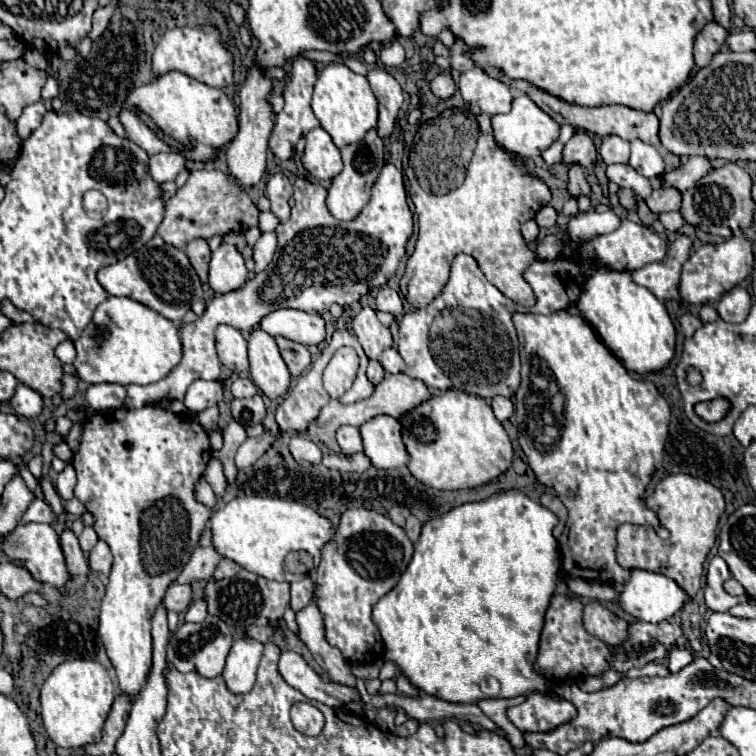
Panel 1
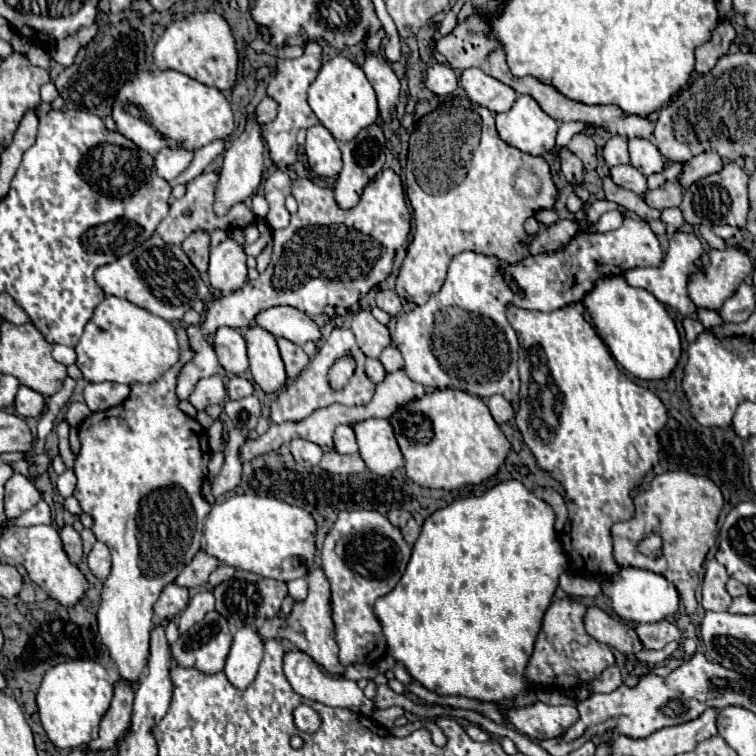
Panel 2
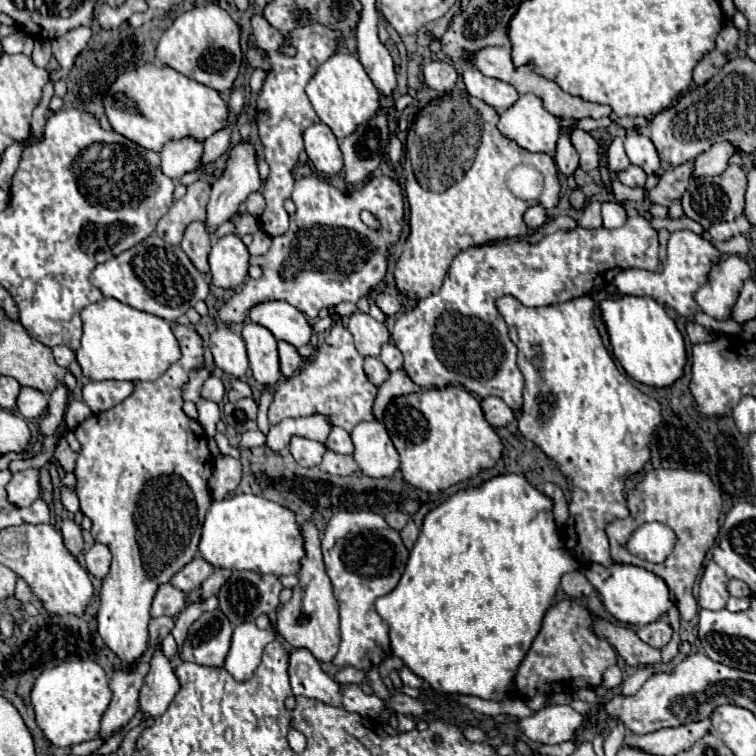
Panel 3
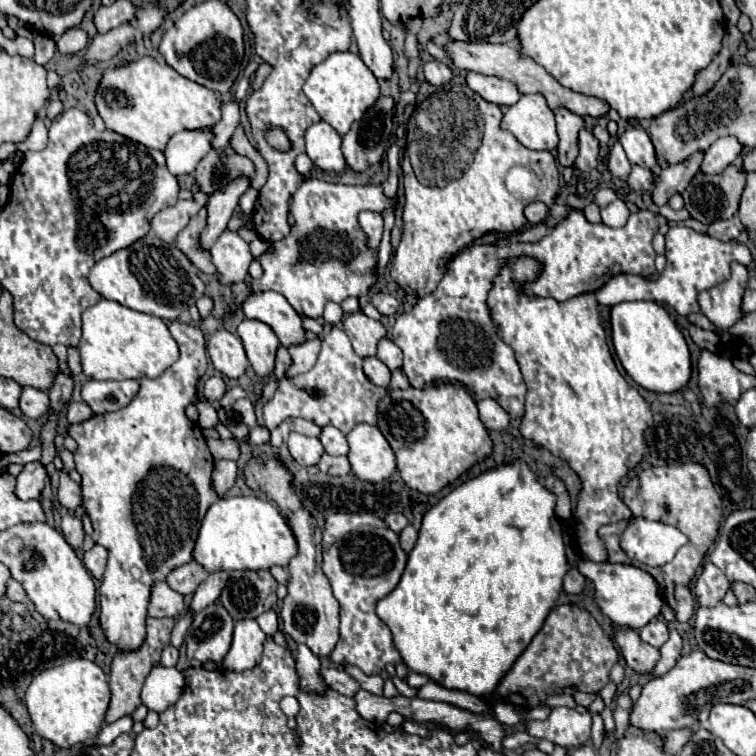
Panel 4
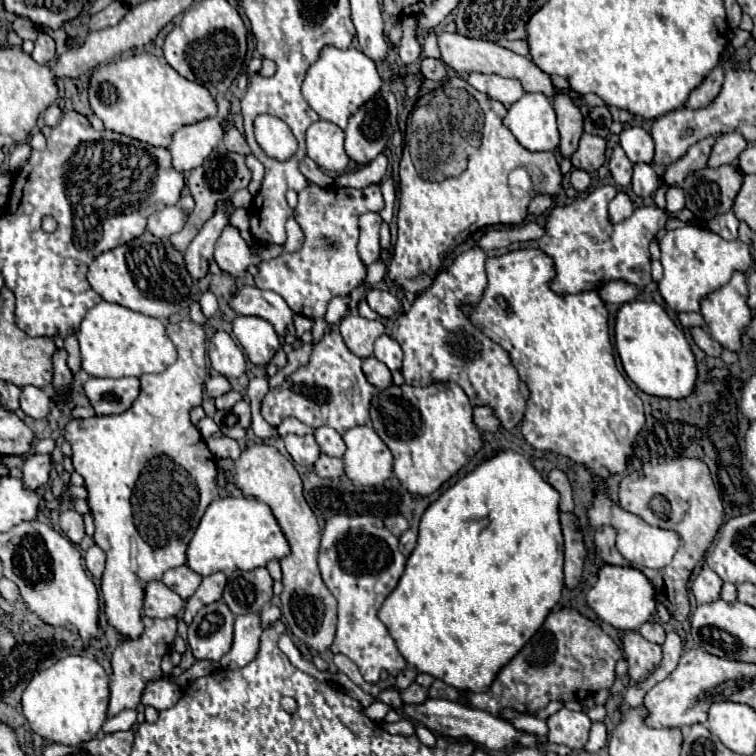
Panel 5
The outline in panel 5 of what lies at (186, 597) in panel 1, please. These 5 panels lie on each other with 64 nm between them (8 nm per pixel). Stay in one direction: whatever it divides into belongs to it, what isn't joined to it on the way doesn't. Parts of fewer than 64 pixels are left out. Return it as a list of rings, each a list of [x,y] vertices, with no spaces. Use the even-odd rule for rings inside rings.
[[[152,580],[146,584],[144,598],[144,614],[150,618],[172,618],[180,616],[184,608],[184,600],[172,592],[164,582]]]

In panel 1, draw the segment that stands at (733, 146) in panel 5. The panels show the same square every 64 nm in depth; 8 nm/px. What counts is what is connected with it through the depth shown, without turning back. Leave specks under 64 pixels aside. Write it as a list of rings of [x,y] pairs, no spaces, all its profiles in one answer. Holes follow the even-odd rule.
[[[692,156],[686,164],[666,170],[660,180],[664,188],[678,188],[680,192],[686,192],[690,186],[694,186],[702,176],[706,176],[712,170],[708,158]]]

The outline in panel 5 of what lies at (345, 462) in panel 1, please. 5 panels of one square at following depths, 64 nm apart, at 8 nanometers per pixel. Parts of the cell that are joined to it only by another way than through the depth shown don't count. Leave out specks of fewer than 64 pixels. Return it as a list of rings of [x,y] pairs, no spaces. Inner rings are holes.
[[[320,456],[318,462],[314,464],[318,476],[322,478],[340,478],[344,476],[344,462],[342,458],[332,458],[332,456]]]

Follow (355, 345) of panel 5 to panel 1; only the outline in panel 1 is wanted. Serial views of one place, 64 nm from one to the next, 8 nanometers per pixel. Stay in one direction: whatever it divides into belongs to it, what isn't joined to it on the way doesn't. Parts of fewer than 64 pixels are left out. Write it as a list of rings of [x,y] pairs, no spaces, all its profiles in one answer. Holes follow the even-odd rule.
[[[370,306],[362,308],[362,310],[356,314],[356,318],[354,318],[354,322],[352,322],[352,328],[354,328],[354,332],[356,332],[356,336],[358,336],[358,342],[362,344],[364,352],[366,352],[366,356],[368,356],[370,360],[378,360],[380,354],[382,354],[382,350],[392,346],[390,328],[386,328],[386,326],[378,320],[376,312],[374,312]]]

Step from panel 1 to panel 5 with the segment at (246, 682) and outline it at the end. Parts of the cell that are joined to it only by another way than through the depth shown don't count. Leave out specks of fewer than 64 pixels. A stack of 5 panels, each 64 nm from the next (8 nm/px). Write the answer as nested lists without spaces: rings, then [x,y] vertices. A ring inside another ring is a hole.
[[[258,614],[238,616],[234,622],[234,644],[230,652],[220,660],[220,664],[232,670],[250,664],[260,648],[260,636],[262,636],[262,628]]]

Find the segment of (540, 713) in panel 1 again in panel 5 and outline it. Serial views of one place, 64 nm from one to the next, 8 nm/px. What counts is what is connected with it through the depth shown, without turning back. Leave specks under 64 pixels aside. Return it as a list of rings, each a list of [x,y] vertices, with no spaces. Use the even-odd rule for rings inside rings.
[[[568,708],[558,710],[548,720],[548,734],[546,738],[556,744],[564,744],[574,752],[582,750],[588,742],[590,732],[590,718],[584,712],[572,712]]]

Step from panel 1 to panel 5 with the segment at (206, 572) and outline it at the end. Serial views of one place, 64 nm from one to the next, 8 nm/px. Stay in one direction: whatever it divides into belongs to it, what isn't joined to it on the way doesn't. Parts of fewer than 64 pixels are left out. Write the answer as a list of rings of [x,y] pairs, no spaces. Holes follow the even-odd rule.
[[[184,564],[184,566],[178,566],[178,568],[170,568],[170,570],[164,574],[162,582],[164,582],[168,588],[172,588],[176,594],[180,594],[184,600],[188,600],[188,598],[196,592],[196,588],[200,586],[202,576],[196,576],[196,572],[192,572],[192,570]]]

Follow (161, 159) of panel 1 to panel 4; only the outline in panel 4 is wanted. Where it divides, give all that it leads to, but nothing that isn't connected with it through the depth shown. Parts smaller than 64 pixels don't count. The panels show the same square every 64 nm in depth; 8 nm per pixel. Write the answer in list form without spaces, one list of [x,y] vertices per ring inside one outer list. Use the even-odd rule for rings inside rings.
[[[184,130],[172,136],[168,146],[164,148],[168,170],[174,176],[192,174],[198,162],[212,150],[210,138],[212,134],[202,130]]]

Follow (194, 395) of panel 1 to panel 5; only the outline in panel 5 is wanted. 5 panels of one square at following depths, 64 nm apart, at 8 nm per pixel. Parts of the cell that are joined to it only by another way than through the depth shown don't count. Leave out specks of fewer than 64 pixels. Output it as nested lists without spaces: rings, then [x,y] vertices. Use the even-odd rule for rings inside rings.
[[[212,374],[212,376],[206,380],[204,386],[206,386],[206,394],[212,396],[212,398],[218,398],[218,396],[222,396],[222,394],[226,394],[226,392],[230,390],[228,380],[226,380],[224,376],[220,376],[220,374]]]

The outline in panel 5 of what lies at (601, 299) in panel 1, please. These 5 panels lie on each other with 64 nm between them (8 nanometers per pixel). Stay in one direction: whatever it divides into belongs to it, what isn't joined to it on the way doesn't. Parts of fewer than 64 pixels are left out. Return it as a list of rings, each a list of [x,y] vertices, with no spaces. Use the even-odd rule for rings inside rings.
[[[632,300],[616,312],[616,350],[628,378],[646,394],[660,398],[686,398],[696,382],[694,354],[678,326],[656,302]]]

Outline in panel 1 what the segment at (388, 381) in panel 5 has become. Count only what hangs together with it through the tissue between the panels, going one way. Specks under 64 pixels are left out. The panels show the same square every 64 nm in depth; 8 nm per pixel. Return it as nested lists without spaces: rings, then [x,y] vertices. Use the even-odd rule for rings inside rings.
[[[370,360],[370,364],[368,364],[368,380],[376,386],[376,384],[380,384],[380,380],[384,378],[384,368],[382,368],[382,364],[380,362],[376,362],[376,360]]]

